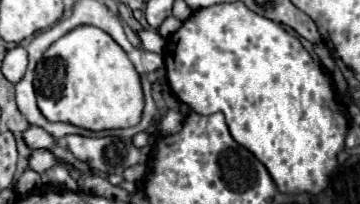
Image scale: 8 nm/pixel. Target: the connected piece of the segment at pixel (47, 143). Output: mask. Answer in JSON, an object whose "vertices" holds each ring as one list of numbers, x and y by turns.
{"vertices":[[30,127,30,129,24,133,24,141,28,143,28,147,30,147,30,149,50,149,58,159,66,159,66,161,70,161,70,163,74,165,74,169,90,171,90,167,88,167,88,165,84,165,84,163,76,161,76,159,72,157,72,153,70,153,70,151,62,149,62,147,52,139,52,135,48,135,48,133,46,133,44,129,40,129,40,127]]}

